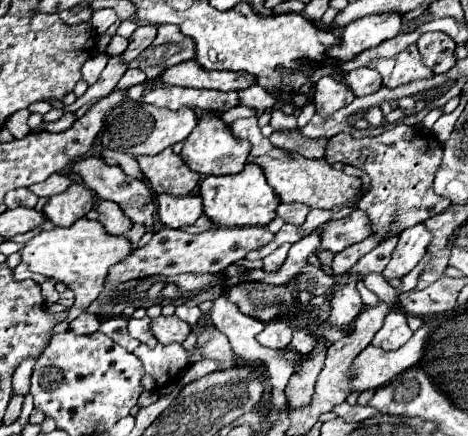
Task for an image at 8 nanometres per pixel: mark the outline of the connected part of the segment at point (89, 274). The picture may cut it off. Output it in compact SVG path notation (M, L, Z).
M87 218L77 220L69 228L43 230L39 236L31 238L25 244L21 254L23 254L23 262L29 264L31 272L39 272L45 278L55 278L75 292L73 310L69 310L69 318L55 328L55 334L69 330L69 322L75 320L79 312L83 312L101 294L107 270L113 264L123 262L131 252L133 252L133 244L125 236L111 236L105 232L101 222Z

